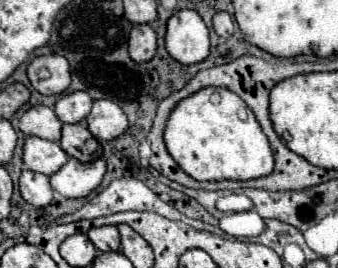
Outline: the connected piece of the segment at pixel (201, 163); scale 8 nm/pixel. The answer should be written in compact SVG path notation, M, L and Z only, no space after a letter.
M216 86L204 88L184 98L172 110L166 124L166 132L164 132L166 148L170 156L176 160L176 164L196 180L250 180L250 178L268 176L274 170L274 154L270 148L270 140L262 132L262 126L250 108L248 108L246 120L238 116L242 108L246 108L246 102L240 96L236 96L234 92L226 88L216 88Z

